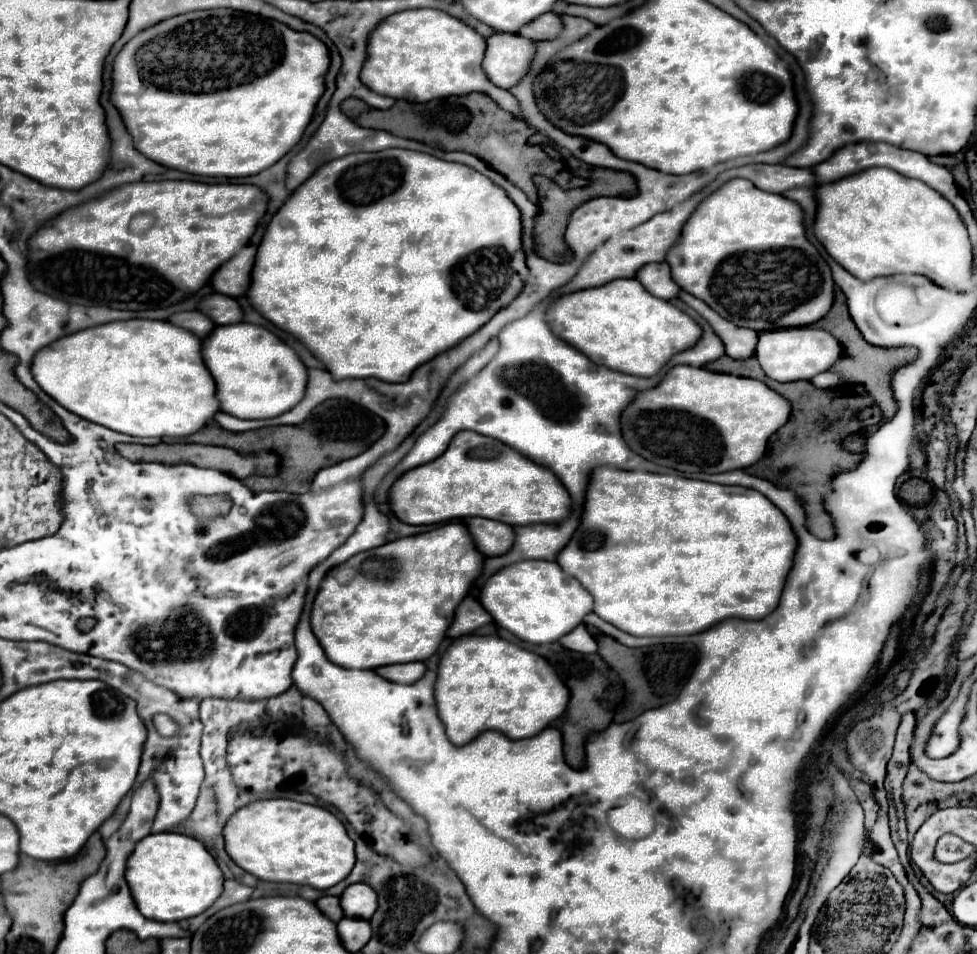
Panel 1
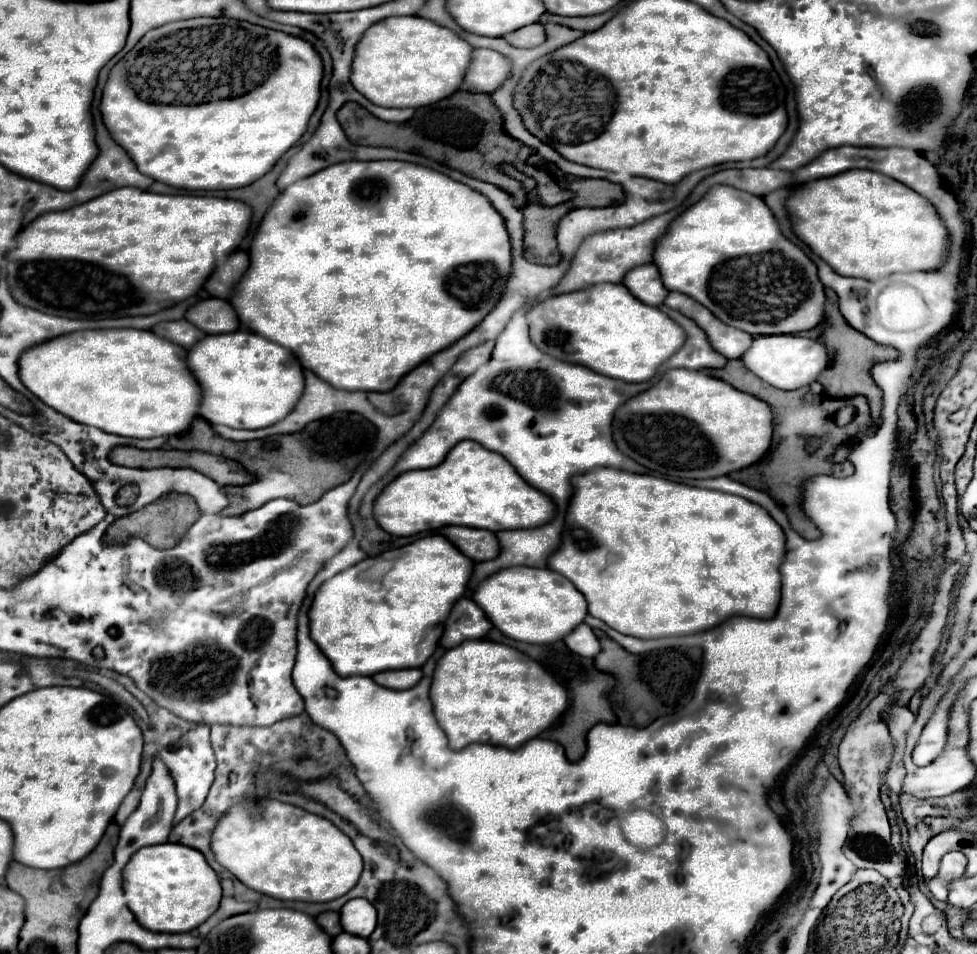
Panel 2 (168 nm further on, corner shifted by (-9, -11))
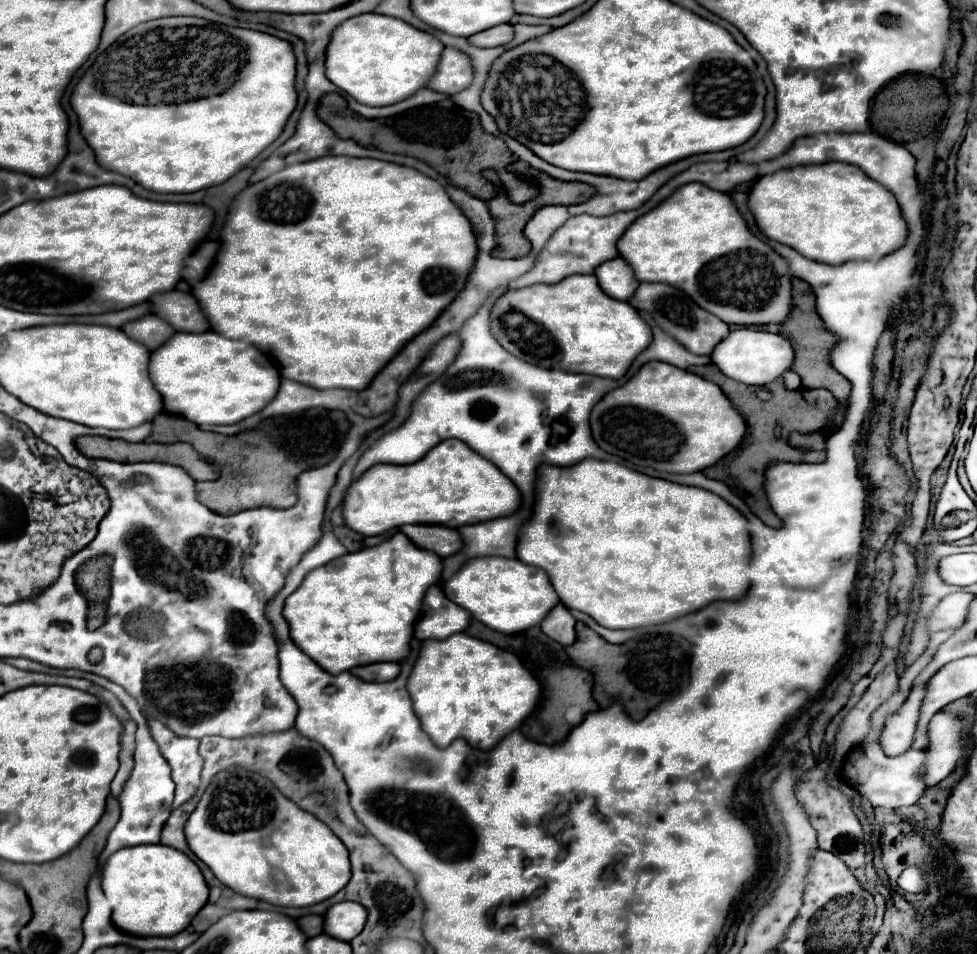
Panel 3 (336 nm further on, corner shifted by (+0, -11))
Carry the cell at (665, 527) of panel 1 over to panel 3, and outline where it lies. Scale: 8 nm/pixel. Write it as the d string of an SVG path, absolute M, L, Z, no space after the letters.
M582 460L582 464L574 464L570 468L558 468L550 464L542 464L538 468L538 500L534 502L534 512L526 524L518 530L518 542L516 542L516 558L520 562L526 562L530 566L540 566L552 582L552 588L558 592L560 602L566 608L574 608L580 612L590 614L600 626L614 628L614 630L626 630L626 628L640 628L640 626L654 626L670 622L686 612L698 610L706 606L708 602L716 598L740 598L746 594L750 580L744 570L744 562L750 556L750 534L748 534L748 522L738 514L736 508L732 508L726 500L716 496L714 492L700 490L694 486L682 486L676 482L668 482L662 478L652 478L646 474L640 474L628 466L622 466L618 462L608 460Z

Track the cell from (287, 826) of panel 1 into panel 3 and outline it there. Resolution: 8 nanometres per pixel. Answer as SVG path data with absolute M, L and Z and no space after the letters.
M238 766L214 776L186 822L186 840L224 886L276 906L318 904L350 880L348 850L340 838L288 800L268 778Z

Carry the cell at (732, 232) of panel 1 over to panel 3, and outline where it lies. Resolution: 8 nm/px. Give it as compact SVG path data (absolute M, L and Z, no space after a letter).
M698 182L678 188L656 208L634 220L634 226L626 230L626 236L618 240L618 252L622 252L622 258L630 264L630 268L634 268L634 276L640 282L666 282L670 286L678 286L698 306L712 312L726 324L780 324L792 308L792 284L786 260L748 230L730 196L710 190Z

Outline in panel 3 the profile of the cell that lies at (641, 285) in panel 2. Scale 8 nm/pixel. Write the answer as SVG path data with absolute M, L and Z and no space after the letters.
M620 256L616 260L608 260L606 264L600 264L598 272L594 272L594 276L598 278L600 288L616 300L628 300L640 284L634 278L632 268Z

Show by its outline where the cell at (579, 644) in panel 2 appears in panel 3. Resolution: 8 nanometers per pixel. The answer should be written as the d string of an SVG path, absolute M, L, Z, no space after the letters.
M558 604L558 608L554 608L554 612L550 612L550 616L546 616L546 620L542 620L540 628L544 630L546 636L550 636L552 640L568 646L574 642L576 634L574 634L574 618L568 612L566 606Z

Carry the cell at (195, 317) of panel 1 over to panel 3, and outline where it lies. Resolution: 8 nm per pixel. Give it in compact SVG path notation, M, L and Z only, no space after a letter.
M146 314L138 320L126 322L120 330L124 330L126 336L144 344L150 350L162 346L174 334L174 328L170 324L166 324L162 318L154 316L154 314Z

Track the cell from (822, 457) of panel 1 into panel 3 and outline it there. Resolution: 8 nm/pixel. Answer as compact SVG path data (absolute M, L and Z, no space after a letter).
M714 364L692 366L688 370L694 372L694 374L698 374L698 376L702 376L702 378L708 378L714 384L718 384L722 388L722 392L730 398L732 406L742 414L742 418L748 420L748 436L744 438L746 442L738 448L732 464L728 464L726 470L728 470L728 474L732 478L738 480L738 486L742 490L742 498L746 500L746 504L750 506L750 510L764 524L778 528L780 526L780 518L770 510L768 500L766 500L764 490L762 490L764 468L766 468L766 464L770 464L774 460L786 460L786 462L820 462L820 460L824 460L824 452L792 448L788 444L788 434L794 432L794 430L802 432L802 434L810 434L810 432L816 432L816 430L828 426L830 414L836 410L834 396L828 390L806 390L806 388L786 390L786 386L782 384L782 380L776 380L770 386L766 386L774 394L774 398L768 400L768 402L760 402L756 398L756 390L758 388L744 386L740 382L734 382L734 380L722 376L722 372Z

